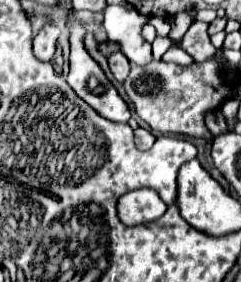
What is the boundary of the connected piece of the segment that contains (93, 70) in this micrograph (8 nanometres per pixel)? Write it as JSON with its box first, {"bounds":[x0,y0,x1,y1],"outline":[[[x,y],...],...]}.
{"bounds":[68,17,130,123],"outline":[[[70,17],[70,29],[72,29],[72,37],[70,37],[70,43],[72,43],[72,53],[70,53],[70,71],[68,71],[68,85],[74,89],[74,93],[84,99],[88,105],[92,105],[98,115],[102,115],[104,119],[108,121],[120,121],[120,123],[126,123],[130,119],[130,109],[128,105],[124,103],[124,99],[118,95],[118,91],[114,89],[114,85],[106,79],[106,75],[102,73],[102,69],[94,63],[94,59],[86,53],[84,45],[82,45],[82,35],[84,35],[84,29],[82,25]]]}

